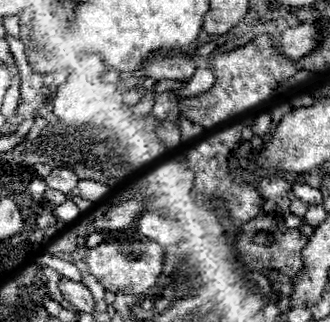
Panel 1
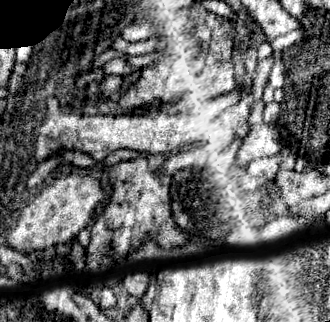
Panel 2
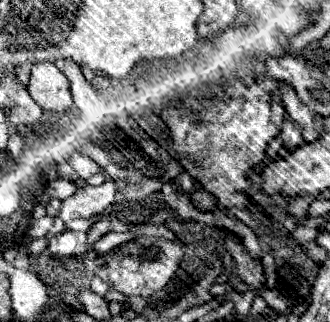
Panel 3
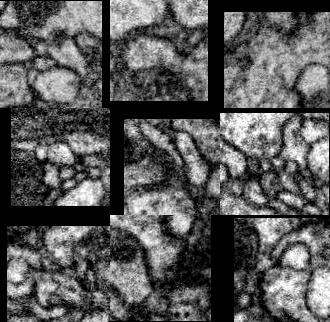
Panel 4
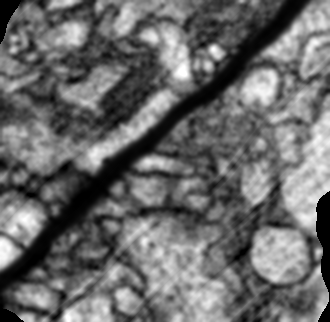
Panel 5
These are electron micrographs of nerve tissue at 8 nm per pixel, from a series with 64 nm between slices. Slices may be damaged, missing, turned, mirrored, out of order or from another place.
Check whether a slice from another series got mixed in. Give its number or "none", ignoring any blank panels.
none

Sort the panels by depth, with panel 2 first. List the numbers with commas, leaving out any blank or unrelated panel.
2, 3, 1, 4, 5

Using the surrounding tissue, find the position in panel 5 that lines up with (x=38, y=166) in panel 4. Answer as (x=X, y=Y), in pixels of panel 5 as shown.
(x=228, y=45)

